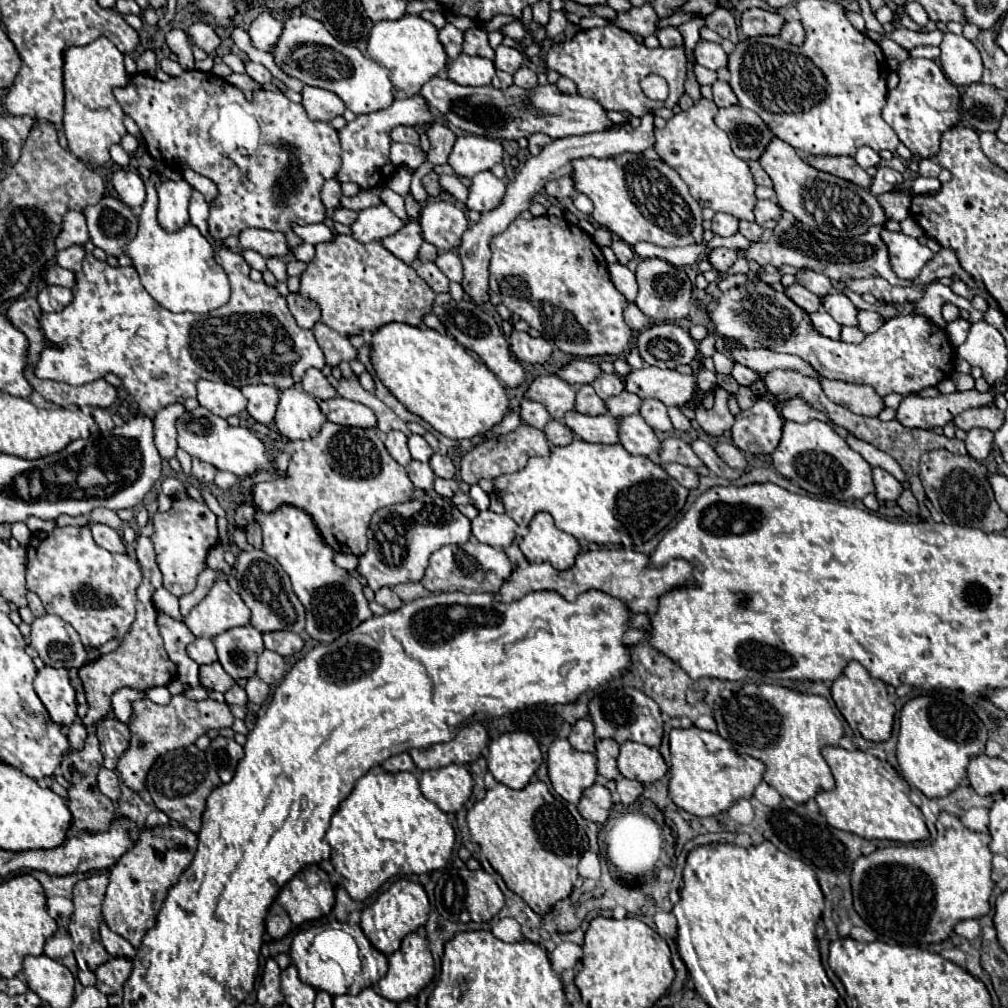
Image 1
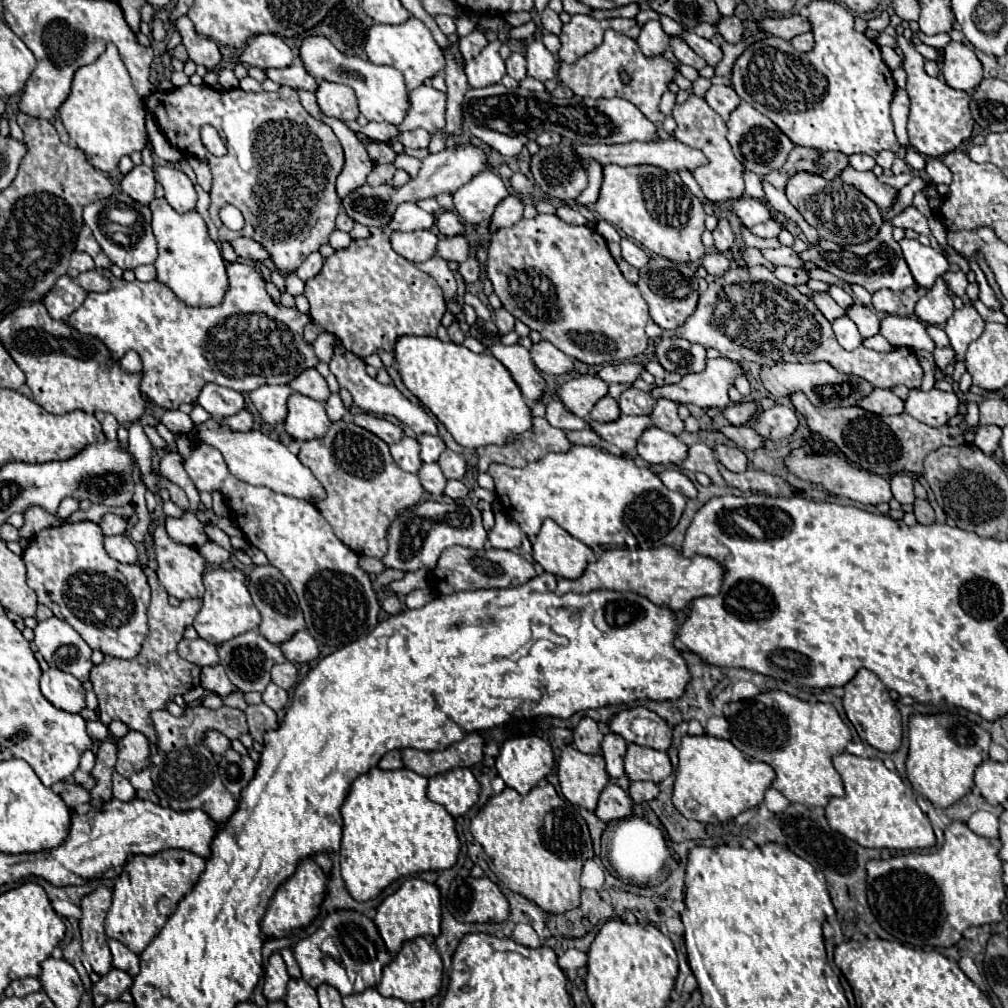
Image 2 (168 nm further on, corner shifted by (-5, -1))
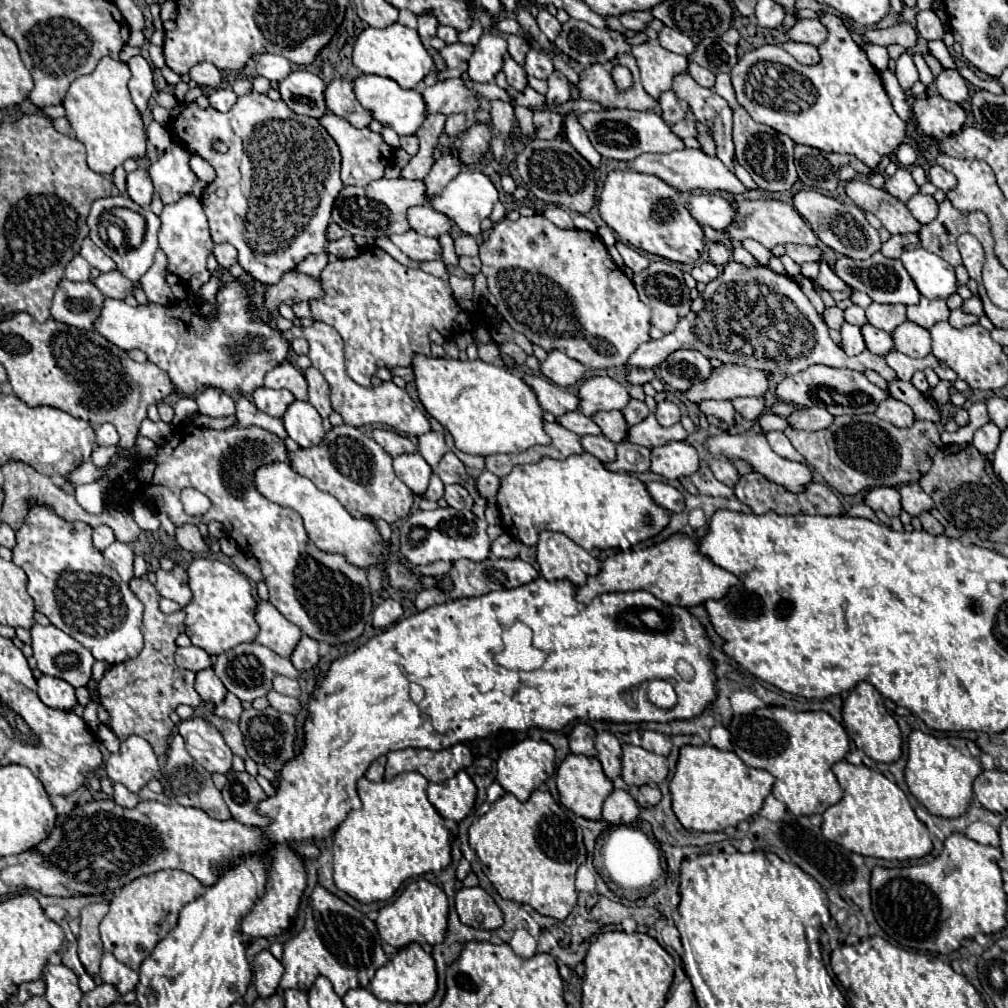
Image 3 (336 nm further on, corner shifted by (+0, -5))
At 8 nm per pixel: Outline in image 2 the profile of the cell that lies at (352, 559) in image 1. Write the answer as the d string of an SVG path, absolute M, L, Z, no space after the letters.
M369 556L359 558L359 568L363 568L365 572L373 572L373 574L381 574L385 570L385 566L377 558L369 558Z

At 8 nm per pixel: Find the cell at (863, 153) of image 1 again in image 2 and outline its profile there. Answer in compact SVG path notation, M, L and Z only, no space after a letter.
M853 154L853 156L849 158L849 164L851 164L855 170L873 170L875 158L873 158L873 156L865 156L865 154Z

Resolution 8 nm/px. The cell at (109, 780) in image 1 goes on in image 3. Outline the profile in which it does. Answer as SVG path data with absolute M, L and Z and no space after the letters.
M114 784L114 802L124 808L134 808L140 802L140 798L138 798L138 794L130 792L126 786Z

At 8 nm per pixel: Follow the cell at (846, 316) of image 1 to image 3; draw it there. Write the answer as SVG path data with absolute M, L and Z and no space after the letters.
M866 324L866 326L862 326L862 336L864 336L864 340L866 340L868 350L870 350L872 354L876 354L876 356L886 356L888 352L894 350L894 340L892 340L892 336L890 336L888 332L884 332L884 330L878 330L878 328Z

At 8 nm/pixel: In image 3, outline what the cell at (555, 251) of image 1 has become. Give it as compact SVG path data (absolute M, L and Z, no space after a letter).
M534 214L530 218L524 218L520 216L516 222L504 218L500 222L494 224L494 228L490 230L488 238L480 244L480 260L482 260L482 274L486 276L488 280L488 290L490 294L494 296L496 300L496 310L502 314L502 318L520 334L524 334L532 344L538 344L542 346L544 350L560 350L564 354L568 354L570 358L582 362L584 366L588 368L596 368L596 370L602 370L602 368L612 368L612 366L624 366L630 358L630 354L644 342L650 340L650 308L638 298L638 292L632 284L632 280L614 264L614 260L610 258L604 242L598 238L598 234L592 234L592 232L584 232L584 230L562 230L558 226L554 226L548 218L544 218L542 214Z

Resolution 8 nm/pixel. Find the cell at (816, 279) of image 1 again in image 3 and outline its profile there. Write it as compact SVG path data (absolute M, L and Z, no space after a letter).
M850 306L844 310L844 316L846 316L846 322L848 324L854 324L854 326L864 326L868 320L866 320L866 314L864 314L864 308L860 306Z

